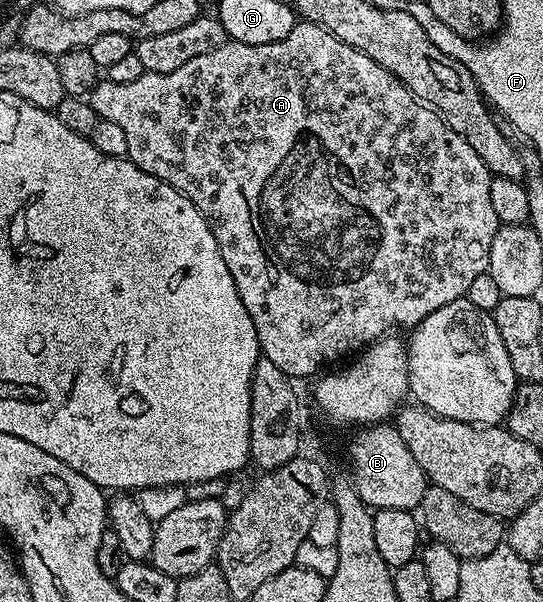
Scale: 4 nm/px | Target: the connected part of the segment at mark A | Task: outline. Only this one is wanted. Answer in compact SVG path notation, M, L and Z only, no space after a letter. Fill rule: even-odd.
M297 22L290 30L290 34L286 34L286 38L282 38L273 44L229 42L218 46L218 50L210 50L210 54L202 54L199 58L186 62L186 66L178 66L178 70L170 70L170 74L154 74L144 71L141 76L134 78L134 82L114 82L104 78L101 79L100 83L95 84L86 99L94 106L99 119L118 122L118 126L125 132L126 146L128 147L127 159L134 161L142 170L146 170L146 174L154 174L154 178L174 186L174 190L178 190L187 200L194 202L194 206L202 214L202 218L206 218L206 222L218 242L218 250L222 250L222 262L226 262L226 270L230 270L230 274L234 278L238 298L242 298L242 306L246 306L246 314L250 314L250 318L254 322L254 330L258 334L263 359L274 362L274 366L278 366L278 370L282 370L282 374L293 378L312 375L312 377L315 377L321 371L319 368L323 364L333 363L332 365L335 365L337 363L335 360L339 356L344 356L347 352L352 351L352 353L355 353L367 345L375 344L377 340L396 330L396 327L406 327L405 329L407 329L409 326L420 324L427 316L434 314L434 310L438 310L455 300L465 299L474 278L478 278L478 274L488 271L490 248L493 245L496 232L502 225L498 214L494 214L494 205L490 202L490 182L493 175L482 162L482 158L478 158L478 154L474 154L474 146L470 146L470 142L466 142L466 138L454 134L454 130L450 130L450 126L444 123L444 119L427 104L420 103L420 99L413 96L410 89L401 80L394 78L394 74L390 74L390 70L378 66L378 62L374 62L374 58L354 50L354 46L342 42L322 26L311 22Z

